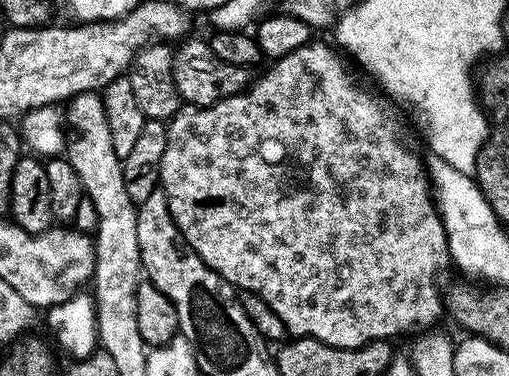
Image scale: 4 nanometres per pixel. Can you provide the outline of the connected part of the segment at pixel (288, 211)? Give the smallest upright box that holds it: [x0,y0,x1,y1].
[159,42,452,348]

